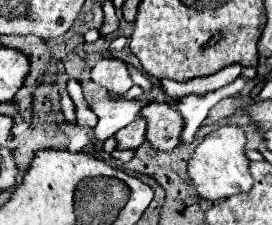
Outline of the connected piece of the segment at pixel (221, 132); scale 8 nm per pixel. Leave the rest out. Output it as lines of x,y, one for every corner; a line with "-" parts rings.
220,126
210,132
188,158
188,176
192,180
192,190
198,198
204,200
224,200
234,194
242,194
250,190
252,178
248,172
248,158
244,154
246,136
240,126

